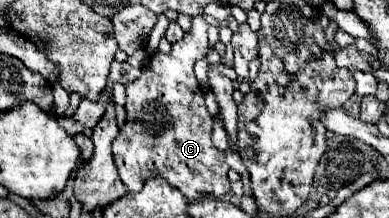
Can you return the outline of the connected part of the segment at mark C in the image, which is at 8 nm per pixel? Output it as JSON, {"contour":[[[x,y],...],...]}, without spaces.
{"contour":[[[197,16],[191,20],[191,30],[185,32],[181,40],[173,42],[169,54],[155,52],[143,74],[125,84],[127,120],[113,140],[113,160],[129,192],[139,192],[145,180],[157,176],[181,190],[189,202],[201,194],[219,198],[231,192],[231,182],[227,178],[229,166],[225,154],[211,142],[213,118],[205,108],[203,90],[193,72],[197,58],[205,58],[207,52],[207,22],[203,16]]]}

